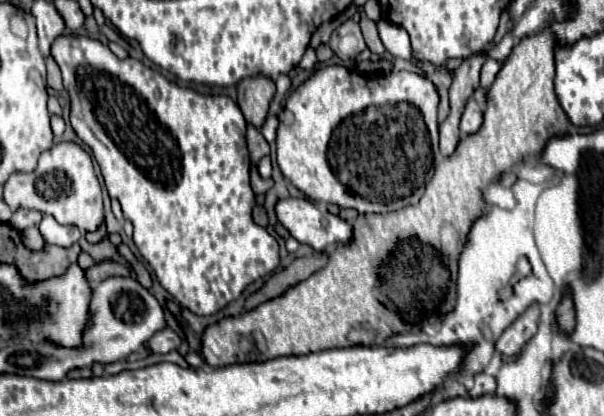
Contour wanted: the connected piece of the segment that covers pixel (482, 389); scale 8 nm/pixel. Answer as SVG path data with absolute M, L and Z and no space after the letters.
M486 373L474 375L474 387L470 389L470 397L480 397L480 395L492 395L496 391L496 379Z

